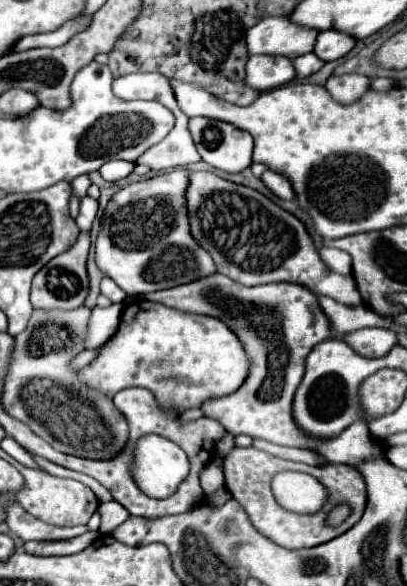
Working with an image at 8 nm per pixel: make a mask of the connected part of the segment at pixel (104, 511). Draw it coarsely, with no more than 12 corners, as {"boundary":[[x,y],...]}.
{"boundary":[[116,501],[100,503],[100,533],[108,535],[128,519]]}

